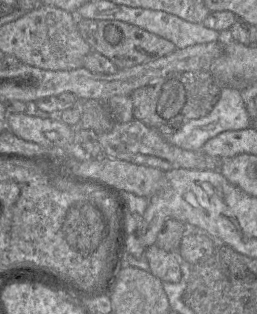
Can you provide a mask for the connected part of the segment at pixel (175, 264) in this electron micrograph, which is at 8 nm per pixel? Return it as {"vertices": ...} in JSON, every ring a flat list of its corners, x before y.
{"vertices":[[153,244,146,248,149,271,162,282,178,283,183,277,183,263,177,253,167,252]]}

